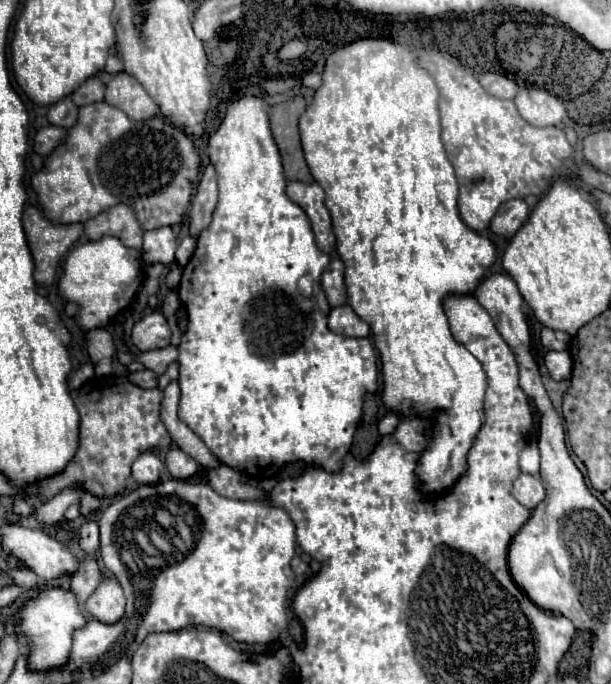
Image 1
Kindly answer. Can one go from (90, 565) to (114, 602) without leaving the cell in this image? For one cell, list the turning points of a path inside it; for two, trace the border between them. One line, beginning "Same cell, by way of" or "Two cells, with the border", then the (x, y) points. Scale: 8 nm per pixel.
Two cells, with the border (83, 608), (86, 603), (86, 600), (94, 593), (94, 590), (96, 590), (96, 588), (100, 585), (100, 582), (103, 579)

